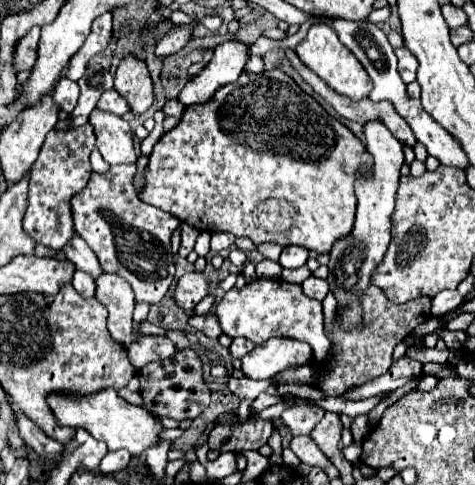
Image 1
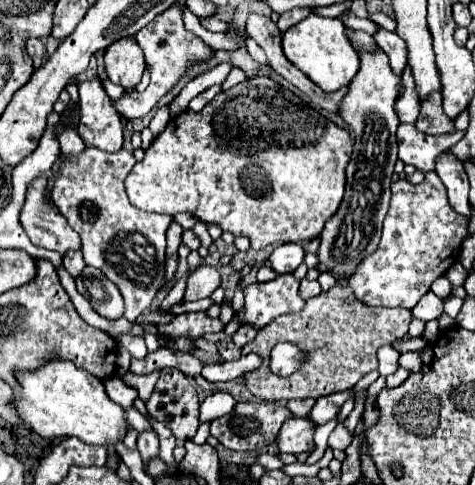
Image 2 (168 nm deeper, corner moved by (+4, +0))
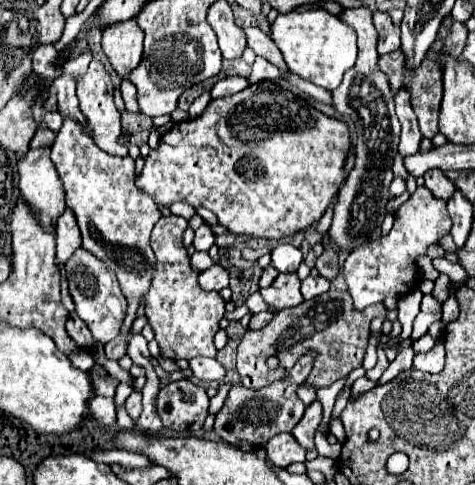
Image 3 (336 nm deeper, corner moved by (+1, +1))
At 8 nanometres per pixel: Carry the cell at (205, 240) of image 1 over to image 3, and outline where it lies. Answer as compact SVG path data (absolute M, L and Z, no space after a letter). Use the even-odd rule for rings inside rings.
M194 252L192 254L192 266L196 268L196 270L206 270L206 268L210 268L214 262L212 262L212 258L208 256L208 252Z

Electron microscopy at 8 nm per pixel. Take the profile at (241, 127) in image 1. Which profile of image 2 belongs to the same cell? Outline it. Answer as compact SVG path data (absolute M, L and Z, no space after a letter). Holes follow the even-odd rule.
M253 77L215 95L199 113L187 109L173 117L145 151L145 159L135 163L125 179L125 189L137 209L167 215L189 213L201 223L219 225L235 237L247 237L253 249L273 243L305 243L317 239L327 219L339 209L351 151L349 131L325 119L271 77Z

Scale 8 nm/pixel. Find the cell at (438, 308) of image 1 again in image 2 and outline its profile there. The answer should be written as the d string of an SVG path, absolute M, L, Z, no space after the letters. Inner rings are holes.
M442 276L433 282L431 285L431 290L439 297L444 298L451 292L451 283L446 276Z

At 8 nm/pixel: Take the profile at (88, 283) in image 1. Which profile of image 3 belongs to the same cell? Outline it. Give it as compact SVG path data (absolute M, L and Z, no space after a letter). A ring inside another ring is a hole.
M66 208L62 212L62 218L58 218L58 230L56 230L56 258L58 258L58 262L64 264L72 256L72 252L80 246L82 246L82 238L80 238L76 218Z

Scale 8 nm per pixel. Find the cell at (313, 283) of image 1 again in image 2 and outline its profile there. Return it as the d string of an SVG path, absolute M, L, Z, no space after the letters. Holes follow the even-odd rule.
M303 279L301 281L301 287L299 287L299 295L307 301L309 297L315 297L321 293L321 285L319 281L309 281L309 279Z

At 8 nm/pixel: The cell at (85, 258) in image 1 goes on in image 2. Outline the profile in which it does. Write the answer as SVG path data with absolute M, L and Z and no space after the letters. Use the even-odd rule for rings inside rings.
M41 175L35 179L27 191L27 199L21 211L21 223L25 233L29 235L31 243L37 247L45 247L67 255L67 251L79 251L81 239L69 227L67 219L53 207L53 203L43 199L47 187L47 177Z

